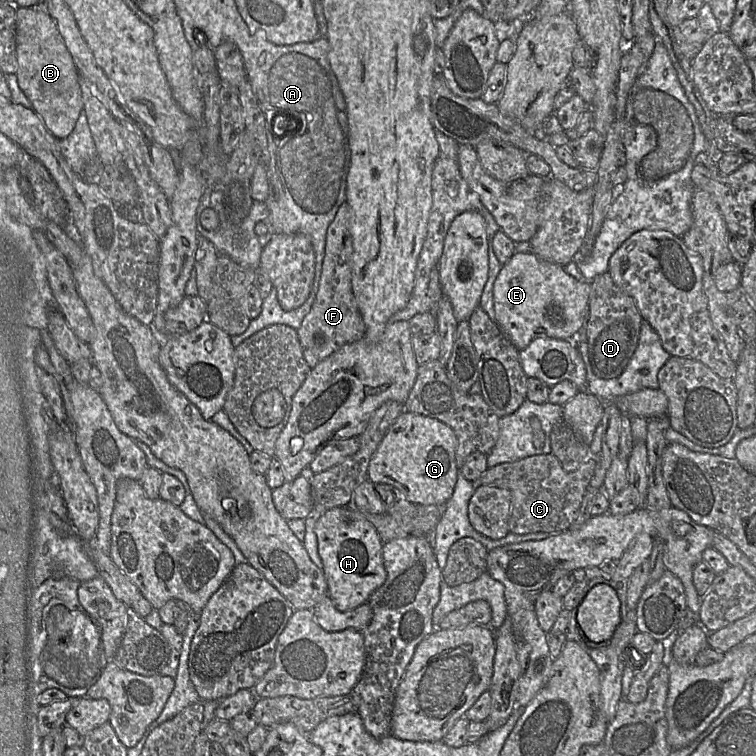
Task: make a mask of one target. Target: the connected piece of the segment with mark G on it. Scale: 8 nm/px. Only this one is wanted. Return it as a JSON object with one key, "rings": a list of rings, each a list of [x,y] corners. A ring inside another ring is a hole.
{"rings":[[[404,411],[373,454],[368,479],[377,484],[392,485],[413,504],[444,506],[451,499],[458,480],[457,446],[457,436],[447,424],[429,416]]]}

